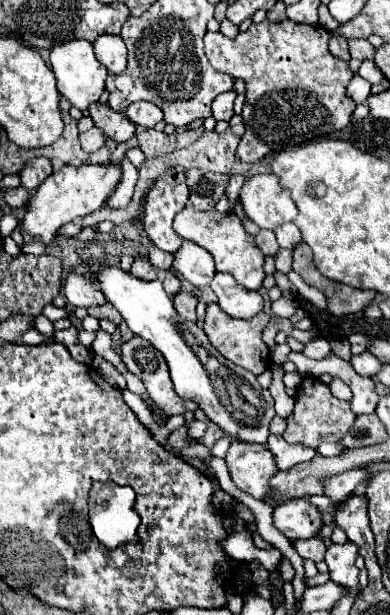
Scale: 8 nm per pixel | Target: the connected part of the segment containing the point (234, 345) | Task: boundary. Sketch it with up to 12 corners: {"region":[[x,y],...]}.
{"region":[[208,305],[204,333],[234,365],[260,375],[272,365],[262,329],[270,315],[228,317]]}

